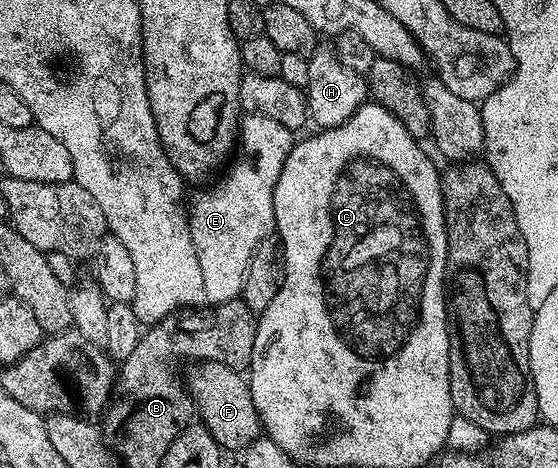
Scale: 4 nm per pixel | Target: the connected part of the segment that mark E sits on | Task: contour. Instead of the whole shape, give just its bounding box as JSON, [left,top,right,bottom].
[189,115,295,305]

